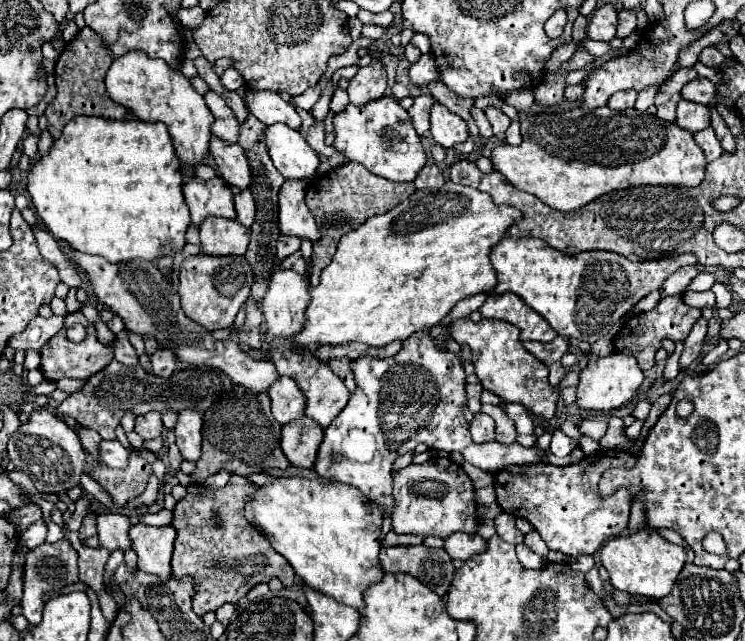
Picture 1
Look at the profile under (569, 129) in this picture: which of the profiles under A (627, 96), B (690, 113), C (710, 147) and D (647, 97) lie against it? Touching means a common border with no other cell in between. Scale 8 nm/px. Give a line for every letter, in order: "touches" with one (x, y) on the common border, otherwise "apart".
A: touches (617, 110)
B: touches (683, 128)
C: touches (699, 147)
D: touches (638, 110)

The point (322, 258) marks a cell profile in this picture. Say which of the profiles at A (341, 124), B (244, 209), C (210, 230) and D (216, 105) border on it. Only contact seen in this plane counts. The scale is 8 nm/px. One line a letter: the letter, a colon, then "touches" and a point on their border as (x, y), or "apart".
A: touches (379, 175)
B: apart
C: apart
D: apart

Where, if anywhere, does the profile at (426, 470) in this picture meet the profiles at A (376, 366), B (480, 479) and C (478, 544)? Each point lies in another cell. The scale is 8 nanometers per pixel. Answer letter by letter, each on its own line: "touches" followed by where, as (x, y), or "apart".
A: touches (392, 490)
B: touches (468, 476)
C: touches (462, 532)

